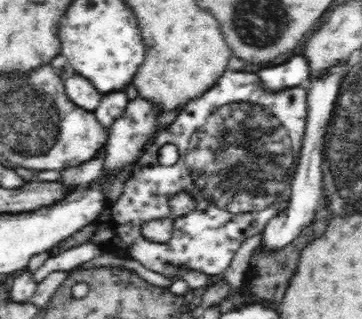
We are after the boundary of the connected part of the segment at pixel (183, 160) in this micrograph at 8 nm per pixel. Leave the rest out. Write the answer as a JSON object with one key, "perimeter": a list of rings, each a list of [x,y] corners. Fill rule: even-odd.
{"perimeter":[[[226,69],[216,84],[183,106],[170,126],[157,132],[153,142],[147,145],[144,154],[135,162],[119,199],[104,207],[92,224],[62,240],[46,255],[56,256],[72,246],[95,242],[103,247],[103,252],[114,254],[123,250],[148,270],[173,280],[182,271],[222,274],[230,266],[240,244],[246,238],[261,233],[266,223],[285,209],[283,200],[298,166],[306,122],[305,85],[270,92],[262,86],[257,73]],[[164,144],[174,144],[179,153],[177,162],[168,167],[158,161],[158,150]],[[178,192],[187,192],[192,196],[195,200],[194,208],[188,214],[176,217],[172,237],[167,242],[158,243],[144,238],[141,233],[142,224],[168,217],[170,198]]]}

